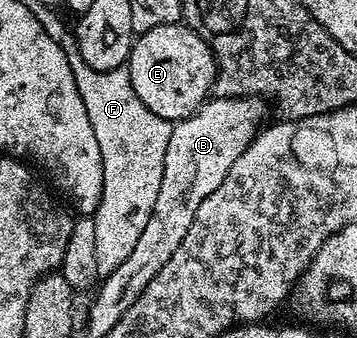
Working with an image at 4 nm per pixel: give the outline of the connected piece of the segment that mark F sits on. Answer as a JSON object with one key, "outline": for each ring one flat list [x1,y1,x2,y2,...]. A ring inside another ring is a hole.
{"outline":[[75,51,68,53,68,62,74,73,74,83,78,83,78,95,82,95,82,103,86,103,86,115,90,115,90,127,94,127,98,151,102,151,102,199,94,214,95,234,100,233,100,253,130,255,130,251,134,251,134,243,138,243,138,235,142,235,150,220,150,211,154,211,154,199,158,199,158,187,162,183,162,167,166,163,166,147,170,143,173,122,154,115,154,111,150,111,150,107,138,99,127,68,94,71,94,67,86,67,80,54]]}

